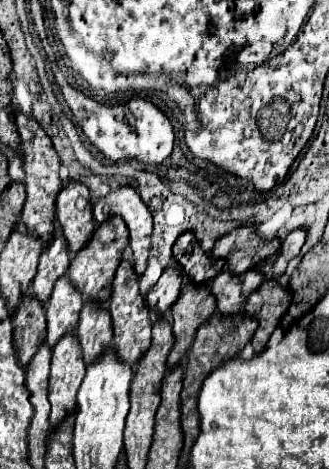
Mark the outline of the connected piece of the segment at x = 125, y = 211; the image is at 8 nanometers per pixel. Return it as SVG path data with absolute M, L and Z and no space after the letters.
M128 185L110 191L110 195L100 197L94 205L96 223L106 223L110 217L122 217L130 231L130 247L134 251L134 271L136 275L144 275L150 235L152 235L152 215L144 201L136 195L136 191Z

